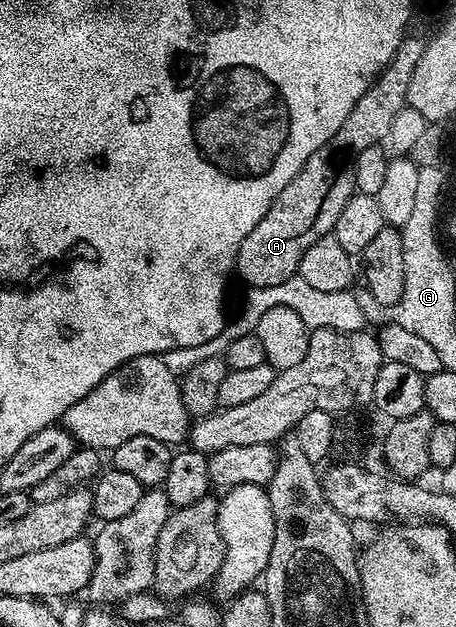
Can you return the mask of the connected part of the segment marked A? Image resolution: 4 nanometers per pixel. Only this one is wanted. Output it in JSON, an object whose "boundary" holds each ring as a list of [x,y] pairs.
{"boundary":[[[324,148],[313,152],[300,166],[299,171],[288,181],[287,187],[275,197],[275,202],[265,212],[253,232],[245,236],[245,240],[239,245],[239,253],[235,256],[234,269],[248,283],[248,287],[272,286],[281,284],[286,278],[296,277],[299,269],[299,261],[303,254],[316,240],[323,237],[325,227],[319,223],[319,209],[327,202],[327,193],[331,190],[331,154],[330,149]]]}

